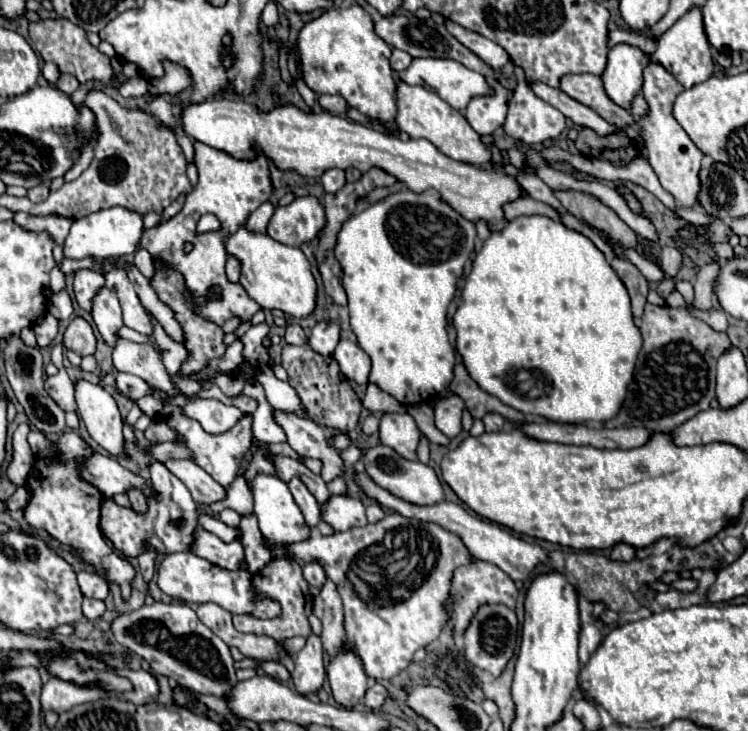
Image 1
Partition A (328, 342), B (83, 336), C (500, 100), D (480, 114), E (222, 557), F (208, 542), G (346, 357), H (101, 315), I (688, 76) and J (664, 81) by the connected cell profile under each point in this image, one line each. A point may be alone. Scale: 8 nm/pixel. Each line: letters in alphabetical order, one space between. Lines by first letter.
A
B
C D
E F
G
H
I
J

